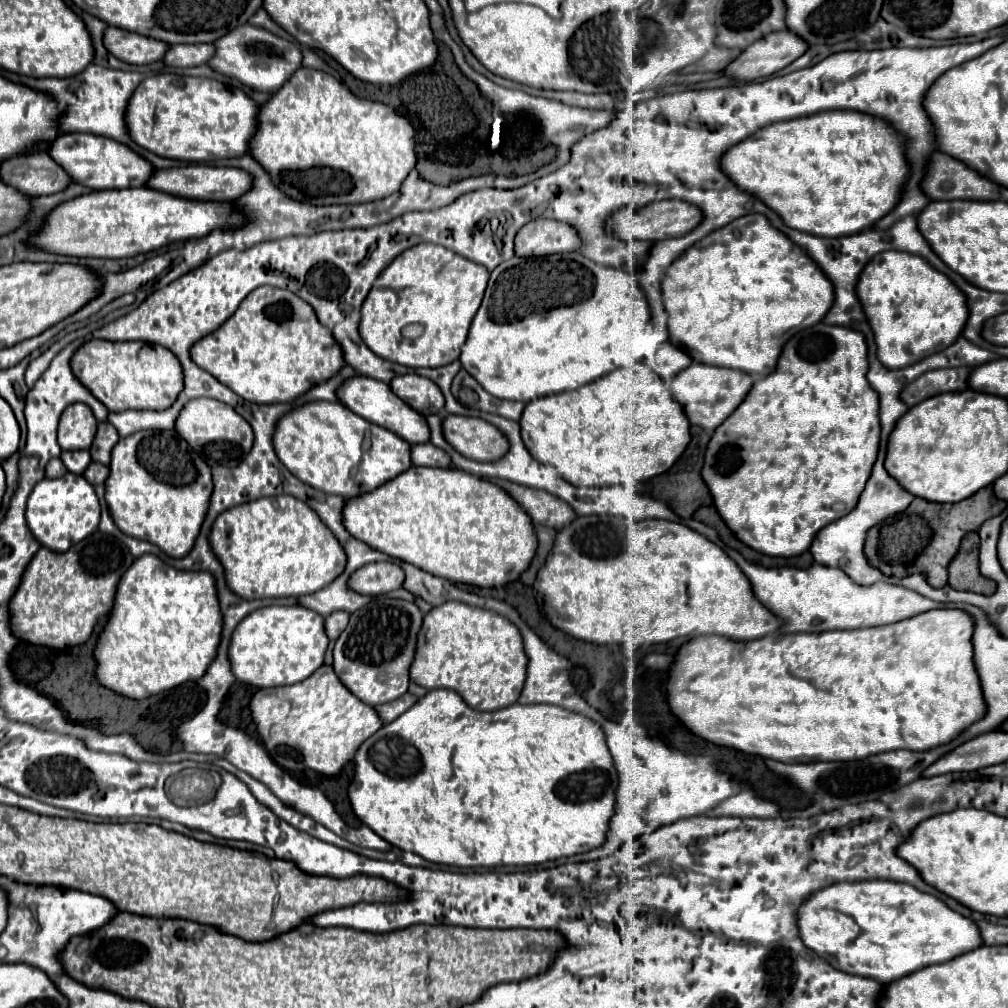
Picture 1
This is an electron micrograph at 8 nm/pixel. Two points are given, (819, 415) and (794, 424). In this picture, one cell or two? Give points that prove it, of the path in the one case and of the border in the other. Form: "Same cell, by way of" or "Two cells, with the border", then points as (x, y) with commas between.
Same cell, by way of (807, 417)

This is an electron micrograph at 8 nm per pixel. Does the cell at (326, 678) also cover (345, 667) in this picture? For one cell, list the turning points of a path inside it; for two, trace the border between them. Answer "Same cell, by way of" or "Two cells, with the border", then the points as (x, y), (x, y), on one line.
Two cells, with the border (333, 666), (340, 681), (358, 699), (376, 708)

